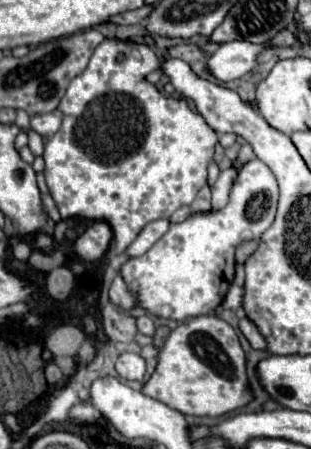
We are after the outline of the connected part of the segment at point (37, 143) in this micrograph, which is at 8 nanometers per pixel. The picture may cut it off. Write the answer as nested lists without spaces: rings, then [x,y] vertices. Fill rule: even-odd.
[[[29,129],[27,135],[29,135],[29,149],[33,151],[35,157],[41,157],[43,155],[43,139],[41,139],[41,135],[35,133],[33,129]]]

